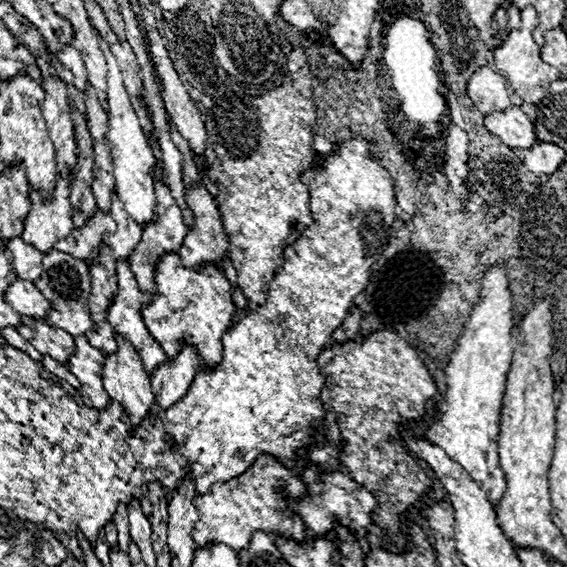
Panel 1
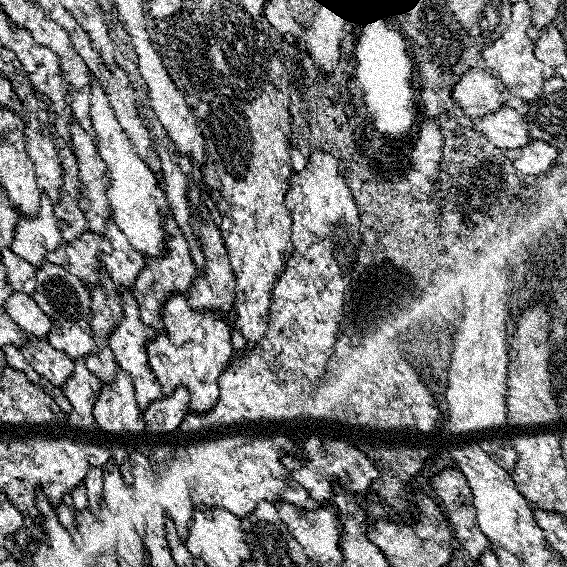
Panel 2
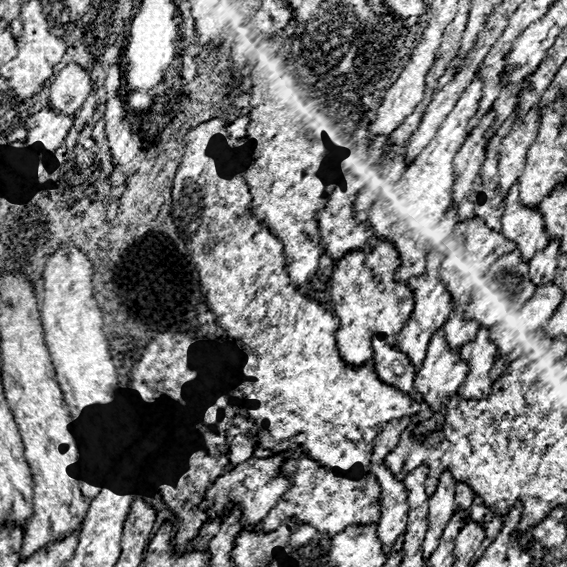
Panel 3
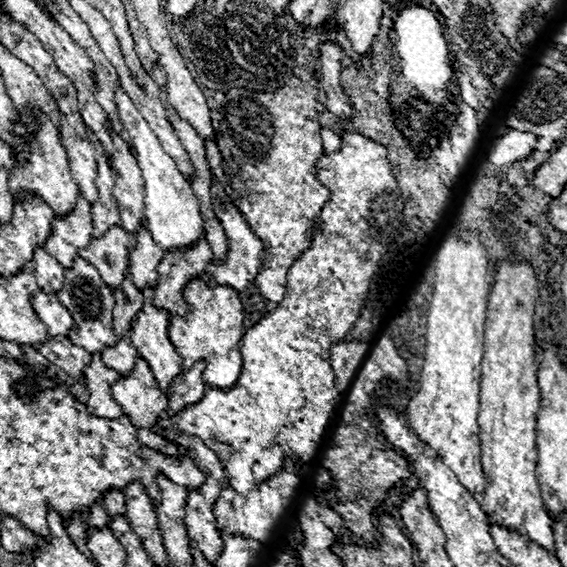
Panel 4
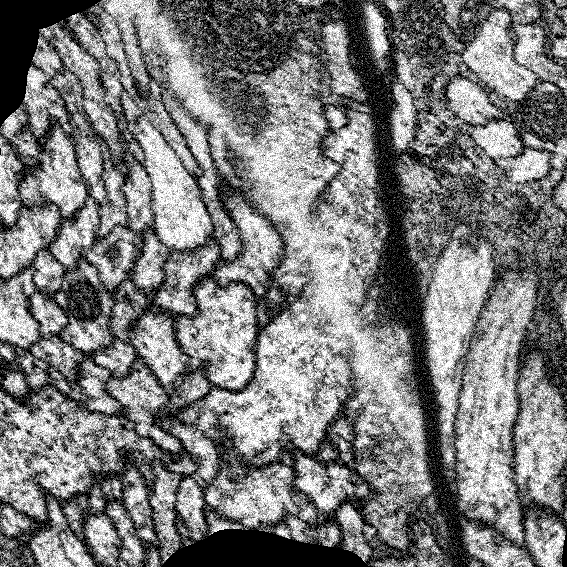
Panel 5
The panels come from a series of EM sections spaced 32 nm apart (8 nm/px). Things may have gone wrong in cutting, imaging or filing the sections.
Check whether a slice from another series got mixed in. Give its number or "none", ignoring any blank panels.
none

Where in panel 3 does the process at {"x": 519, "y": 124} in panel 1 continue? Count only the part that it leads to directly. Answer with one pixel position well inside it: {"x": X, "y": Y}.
{"x": 46, "y": 131}

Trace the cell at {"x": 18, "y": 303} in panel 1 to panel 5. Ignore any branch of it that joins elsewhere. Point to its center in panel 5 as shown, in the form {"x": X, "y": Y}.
{"x": 51, "y": 321}

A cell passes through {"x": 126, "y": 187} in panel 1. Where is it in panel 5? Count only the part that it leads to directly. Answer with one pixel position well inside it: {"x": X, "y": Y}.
{"x": 181, "y": 220}

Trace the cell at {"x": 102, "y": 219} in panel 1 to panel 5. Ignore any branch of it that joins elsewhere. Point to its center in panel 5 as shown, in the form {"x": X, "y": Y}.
{"x": 116, "y": 254}

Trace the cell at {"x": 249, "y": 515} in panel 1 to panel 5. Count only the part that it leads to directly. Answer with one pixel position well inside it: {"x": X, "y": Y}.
{"x": 269, "y": 494}

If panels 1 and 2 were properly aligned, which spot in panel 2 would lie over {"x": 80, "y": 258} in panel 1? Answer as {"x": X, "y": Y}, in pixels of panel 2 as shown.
{"x": 74, "y": 270}

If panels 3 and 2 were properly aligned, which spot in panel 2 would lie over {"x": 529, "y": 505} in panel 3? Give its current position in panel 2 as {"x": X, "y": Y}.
{"x": 27, "y": 487}

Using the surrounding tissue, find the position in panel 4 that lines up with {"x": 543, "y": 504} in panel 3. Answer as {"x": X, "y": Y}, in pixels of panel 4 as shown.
{"x": 26, "y": 515}

